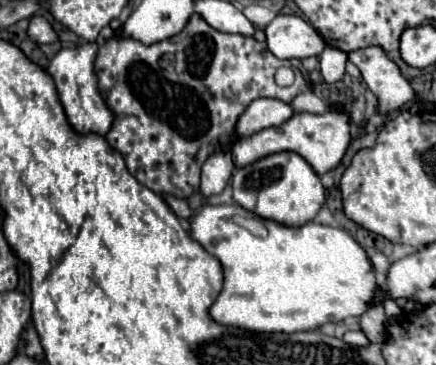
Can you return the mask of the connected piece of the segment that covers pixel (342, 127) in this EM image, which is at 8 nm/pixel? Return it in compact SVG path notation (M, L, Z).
M329 107L323 115L295 113L291 119L287 119L279 127L261 129L255 135L237 141L233 147L233 163L235 163L235 167L247 167L249 163L263 159L265 155L273 155L273 153L281 153L281 151L295 151L315 169L317 175L323 175L341 163L349 143L351 143L349 113L345 113L343 109Z

